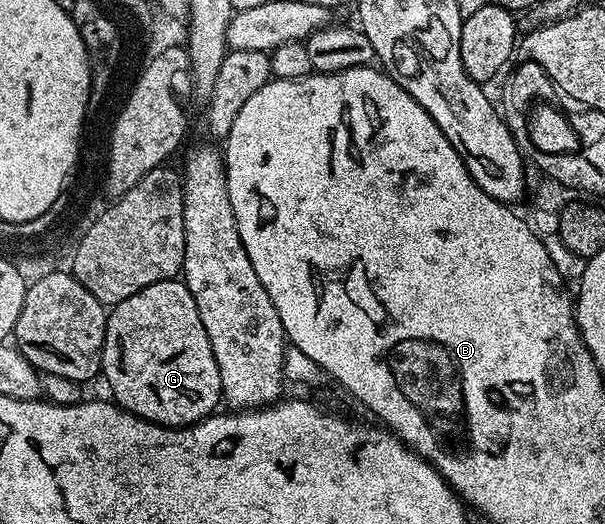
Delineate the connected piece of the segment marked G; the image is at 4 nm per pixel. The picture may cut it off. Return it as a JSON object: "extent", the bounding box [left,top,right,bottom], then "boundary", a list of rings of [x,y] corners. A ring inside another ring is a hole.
{"extent":[101,279,223,429],"boundary":[[[181,279],[151,283],[151,287],[143,287],[143,291],[135,291],[135,295],[123,299],[118,305],[114,305],[108,310],[105,319],[105,342],[101,348],[101,373],[109,385],[109,392],[116,404],[127,410],[128,413],[142,417],[144,421],[150,421],[156,425],[168,425],[171,429],[188,427],[195,424],[196,421],[201,421],[204,417],[210,416],[223,401],[219,363],[215,361],[215,351],[211,349],[211,339],[207,337],[207,330],[203,327],[203,319],[199,319],[199,307],[195,307],[195,299],[191,299],[191,291]]]}

